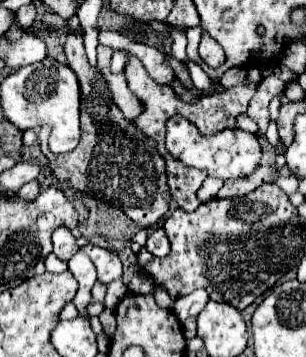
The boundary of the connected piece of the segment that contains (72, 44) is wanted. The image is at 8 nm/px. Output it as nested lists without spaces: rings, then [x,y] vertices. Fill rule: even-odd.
[[[67,34],[64,52],[67,54],[67,64],[75,70],[81,84],[81,140],[73,152],[53,154],[48,147],[48,137],[51,134],[49,126],[42,126],[39,132],[41,152],[49,160],[49,168],[55,178],[69,188],[89,194],[97,200],[109,202],[123,210],[133,222],[141,228],[153,226],[159,218],[169,210],[169,188],[165,182],[165,162],[155,150],[151,138],[143,138],[141,132],[127,122],[117,104],[111,100],[111,92],[103,78],[99,78],[99,70],[91,68],[83,45],[83,35]]]

